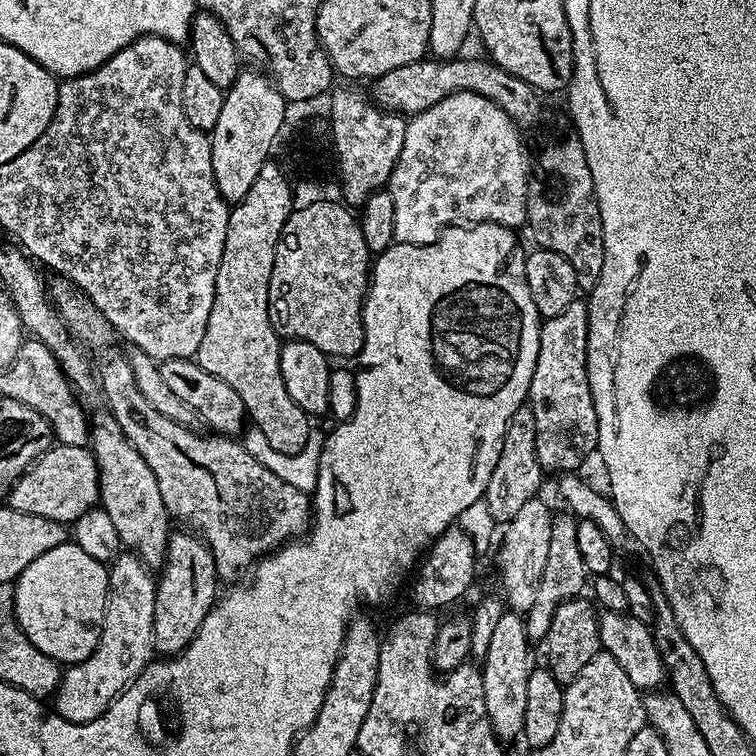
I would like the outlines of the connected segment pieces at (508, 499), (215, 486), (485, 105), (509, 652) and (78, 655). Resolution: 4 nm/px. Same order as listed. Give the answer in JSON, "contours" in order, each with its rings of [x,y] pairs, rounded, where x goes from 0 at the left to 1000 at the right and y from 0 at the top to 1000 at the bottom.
{"contours":[[[[689,537],[680,542],[680,553],[669,563],[669,574],[664,585],[664,601],[659,601],[659,616],[653,616],[653,627],[648,627],[648,638],[640,649],[639,661],[648,669],[651,687],[671,690],[685,680],[694,664],[701,664],[714,646],[717,620],[709,599],[709,565],[702,538]]],[[[139,464],[132,487],[130,481],[130,513],[143,528],[142,544],[161,563],[177,595],[193,606],[193,616],[204,622],[224,684],[239,688],[239,694],[258,701],[275,718],[292,769],[310,766],[321,751],[332,753],[340,738],[409,702],[415,688],[409,652],[373,638],[362,622],[352,622],[316,581],[290,574],[263,577],[250,562],[225,558],[220,548],[209,548],[193,532],[193,521],[183,516],[168,470],[148,464]]],[[[602,122],[585,135],[558,146],[540,159],[537,188],[532,188],[532,204],[516,230],[511,251],[521,262],[521,319],[525,323],[571,323],[582,316],[589,302],[618,299],[620,296],[663,296],[679,304],[692,303],[698,295],[698,241],[701,237],[701,206],[693,202],[693,190],[688,187],[689,171],[648,130],[627,122]]],[[[669,807],[659,820],[648,844],[647,858],[638,870],[635,890],[639,897],[639,922],[649,963],[664,981],[683,978],[692,970],[697,933],[697,898],[704,890],[701,876],[704,849],[696,839],[693,819],[687,811]]],[[[86,717],[45,738],[19,769],[16,803],[19,819],[34,844],[56,865],[71,870],[82,881],[107,878],[130,854],[143,800],[140,746],[119,738],[99,717]]]]}

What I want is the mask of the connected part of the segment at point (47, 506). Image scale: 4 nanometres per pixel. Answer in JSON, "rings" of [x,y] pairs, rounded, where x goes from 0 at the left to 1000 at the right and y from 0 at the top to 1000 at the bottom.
{"rings":[[[70,586],[62,598],[44,608],[40,618],[21,634],[8,657],[9,671],[29,675],[29,680],[50,680],[90,696],[128,671],[132,664],[132,623],[127,603],[116,590]]]}

